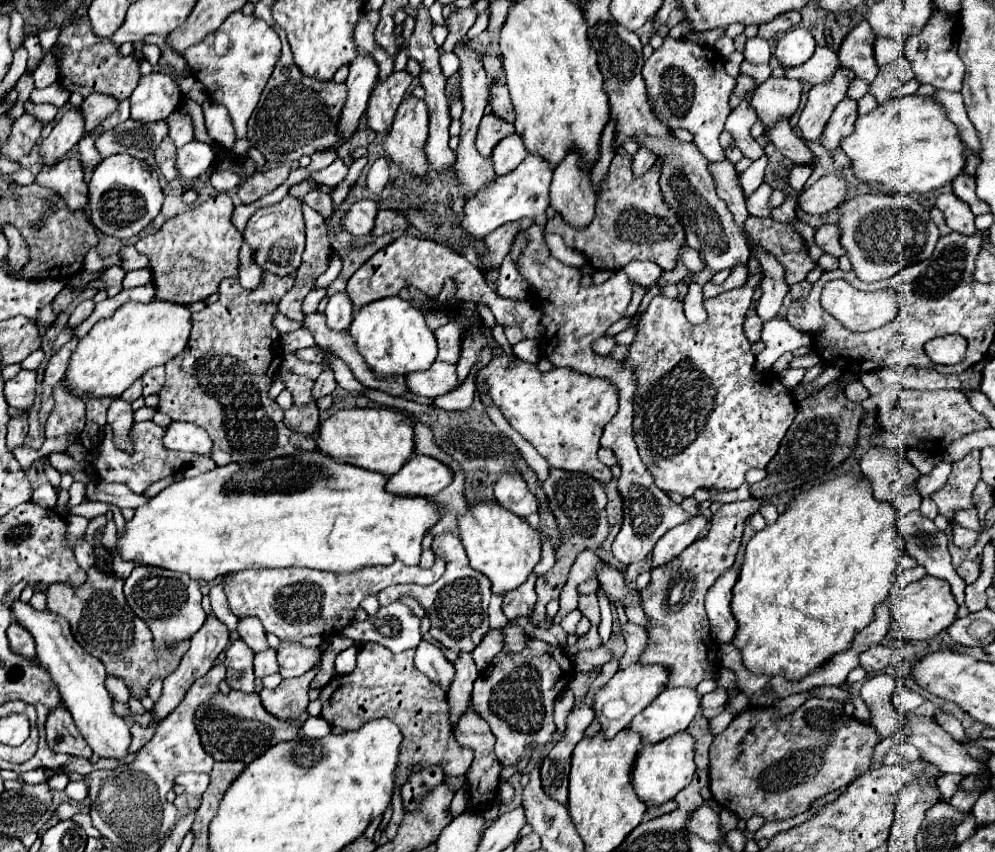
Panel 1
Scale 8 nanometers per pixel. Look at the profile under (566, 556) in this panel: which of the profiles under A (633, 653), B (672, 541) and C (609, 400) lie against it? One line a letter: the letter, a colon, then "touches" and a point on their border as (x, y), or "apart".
A: apart
B: apart
C: touches (579, 471)

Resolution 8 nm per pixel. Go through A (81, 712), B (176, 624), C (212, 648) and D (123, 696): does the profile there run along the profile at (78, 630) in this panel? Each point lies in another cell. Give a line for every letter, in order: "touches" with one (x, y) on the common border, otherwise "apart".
A: touches (76, 641)
B: touches (146, 623)
C: touches (179, 662)
D: touches (119, 678)

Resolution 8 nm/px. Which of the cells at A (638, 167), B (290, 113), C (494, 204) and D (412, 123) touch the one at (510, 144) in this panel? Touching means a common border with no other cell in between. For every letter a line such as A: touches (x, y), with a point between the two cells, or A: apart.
A: apart
B: apart
C: touches (515, 168)
D: apart

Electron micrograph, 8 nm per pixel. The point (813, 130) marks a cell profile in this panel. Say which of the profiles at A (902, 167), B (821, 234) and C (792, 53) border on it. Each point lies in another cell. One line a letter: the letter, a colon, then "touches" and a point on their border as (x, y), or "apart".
A: apart
B: apart
C: apart

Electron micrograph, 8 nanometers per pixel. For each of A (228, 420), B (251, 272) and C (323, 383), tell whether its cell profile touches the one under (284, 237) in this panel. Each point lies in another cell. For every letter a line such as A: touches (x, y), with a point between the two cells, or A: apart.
A: touches (277, 275)
B: touches (253, 255)
C: apart

